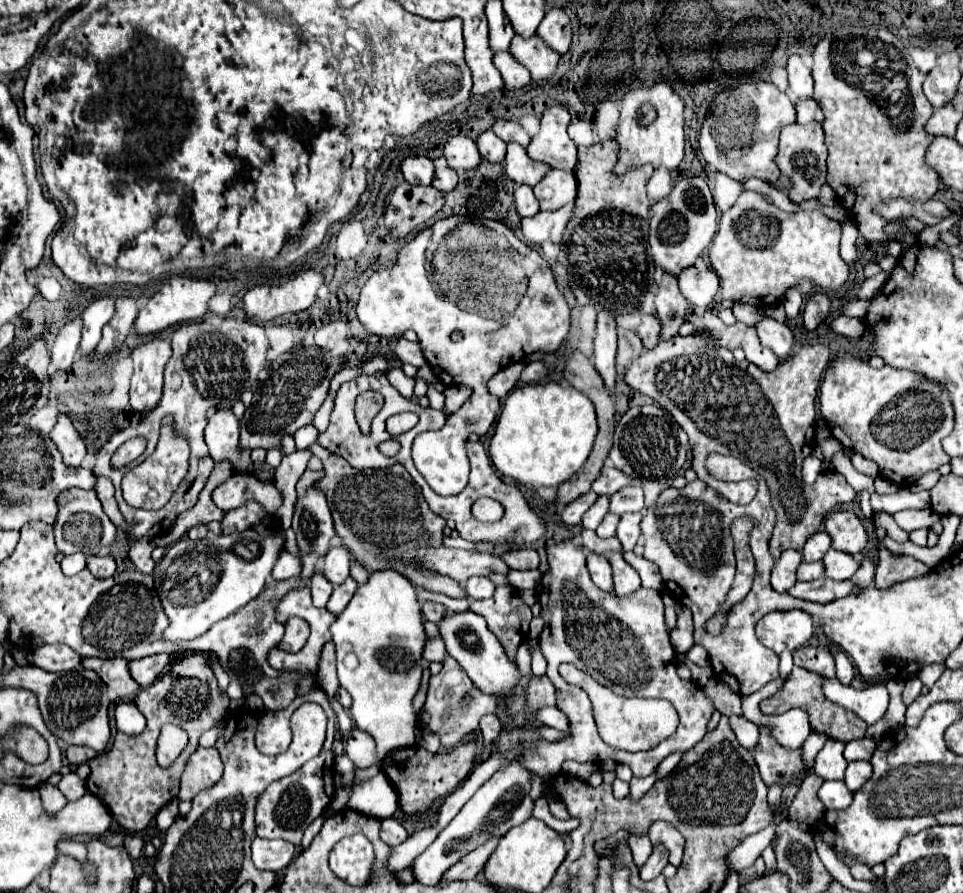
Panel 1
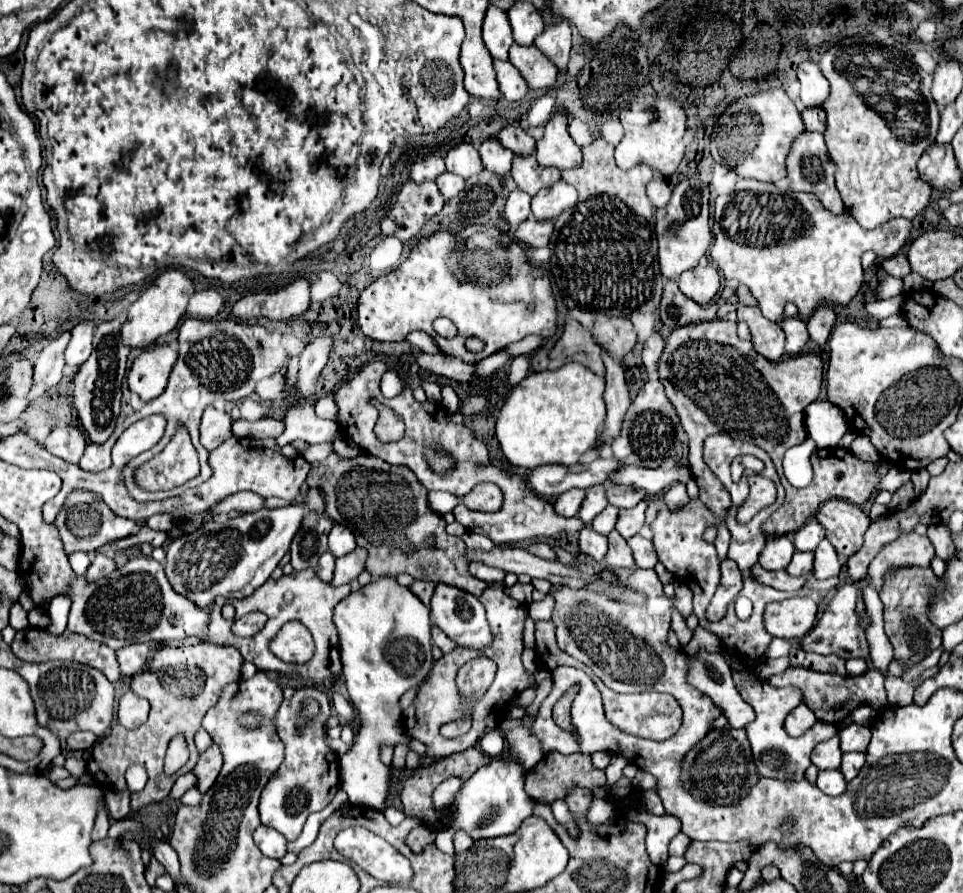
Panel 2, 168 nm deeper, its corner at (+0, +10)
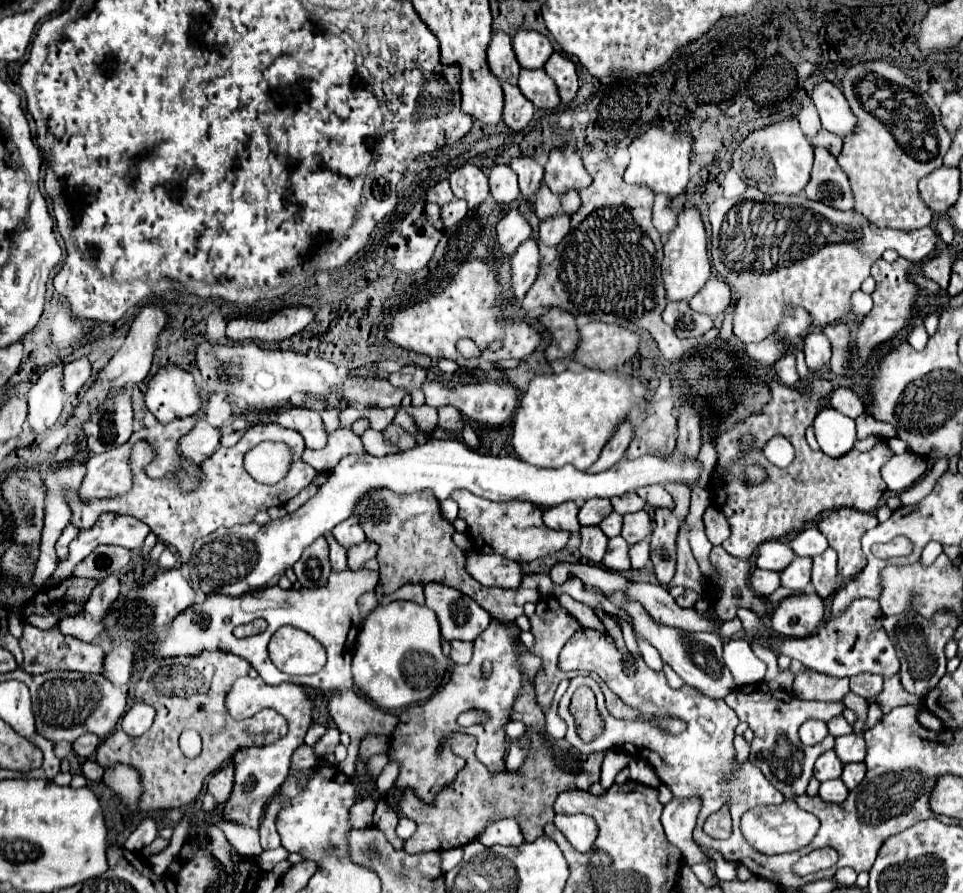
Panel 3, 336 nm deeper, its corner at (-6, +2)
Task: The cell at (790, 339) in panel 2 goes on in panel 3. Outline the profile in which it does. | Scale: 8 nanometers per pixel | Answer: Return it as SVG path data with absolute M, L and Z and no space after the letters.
M813 332L807 336L803 354L805 354L805 362L809 370L817 372L831 360L831 342L821 332Z

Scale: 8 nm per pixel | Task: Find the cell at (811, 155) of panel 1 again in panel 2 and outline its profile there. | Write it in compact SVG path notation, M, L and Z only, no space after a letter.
M803 130L793 140L791 150L787 154L787 178L791 180L789 190L793 190L793 192L813 192L827 210L831 210L833 214L841 214L845 208L843 208L841 196L839 196L837 188L835 188L833 174L835 174L835 164L829 158L829 152L827 152L823 134L821 132Z

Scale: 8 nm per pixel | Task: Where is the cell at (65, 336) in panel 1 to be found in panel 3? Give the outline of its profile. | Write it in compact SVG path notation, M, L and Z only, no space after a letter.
M61 364L51 366L39 376L39 380L31 386L27 394L29 402L27 424L35 436L49 430L63 410L65 396L61 380L63 380L63 366Z

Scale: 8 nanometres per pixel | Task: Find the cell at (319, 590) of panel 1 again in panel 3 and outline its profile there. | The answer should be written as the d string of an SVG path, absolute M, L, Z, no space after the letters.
M331 532L325 534L325 540L329 544L329 560L333 570L345 570L347 568L347 550L335 540L335 536Z

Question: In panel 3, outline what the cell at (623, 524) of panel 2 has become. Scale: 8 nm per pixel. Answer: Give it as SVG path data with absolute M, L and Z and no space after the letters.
M645 510L623 516L621 536L627 540L627 544L635 544L639 540L645 540L649 532L651 532L651 518Z

